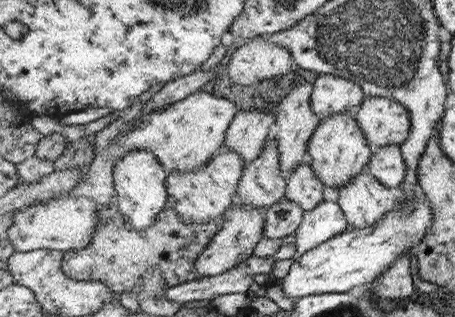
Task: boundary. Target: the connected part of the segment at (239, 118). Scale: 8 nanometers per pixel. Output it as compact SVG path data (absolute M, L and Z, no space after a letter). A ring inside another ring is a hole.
M265 110L239 111L227 130L224 145L243 156L246 164L253 162L272 134L275 123L275 117L260 117L260 115L272 114Z

